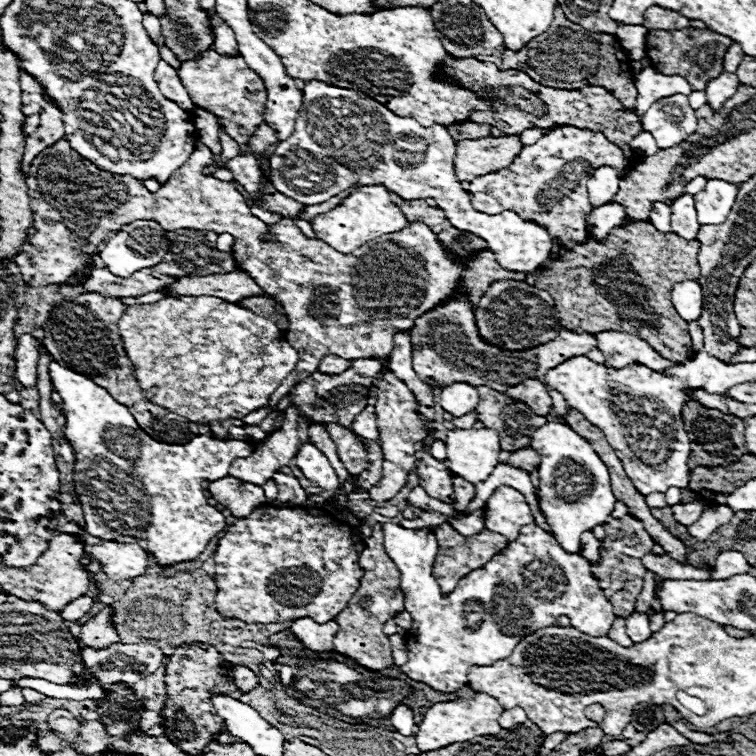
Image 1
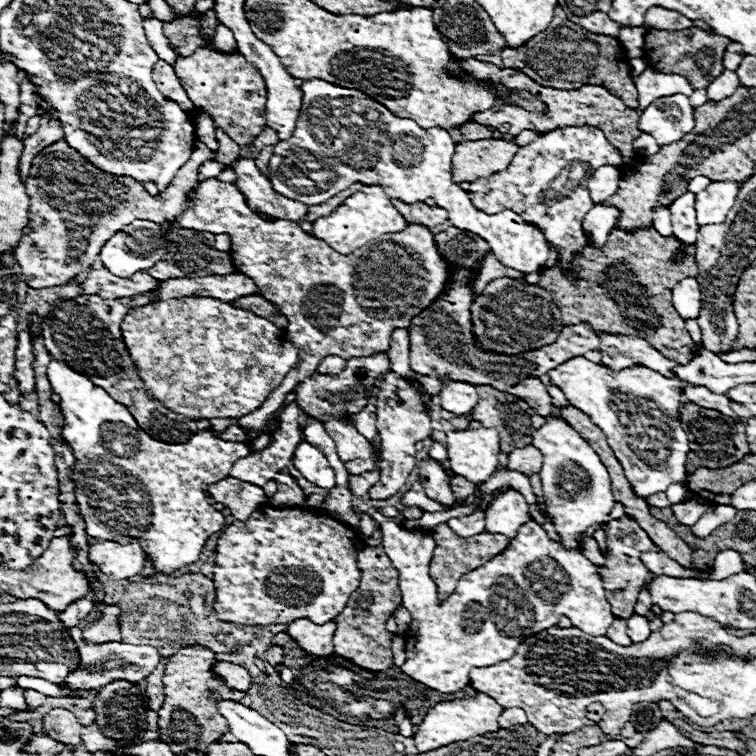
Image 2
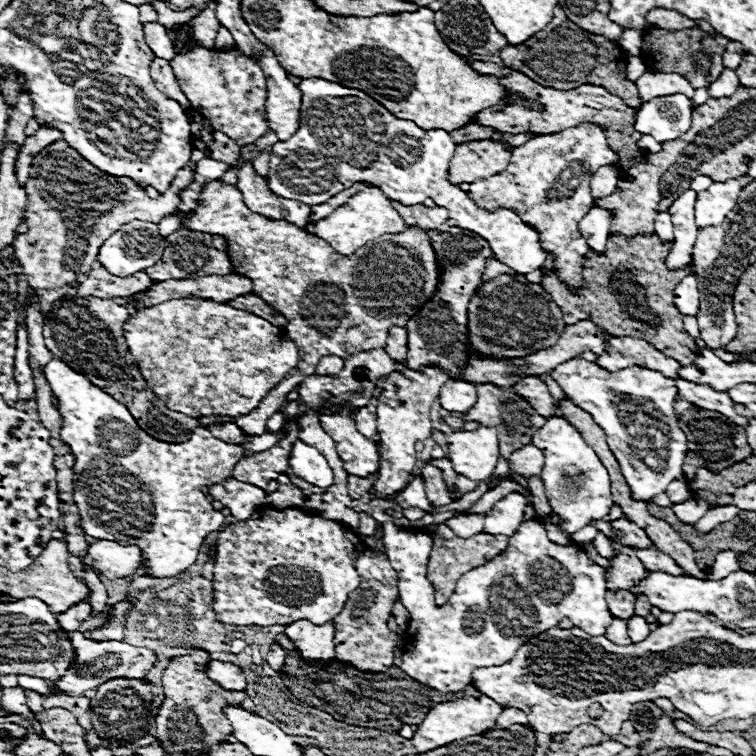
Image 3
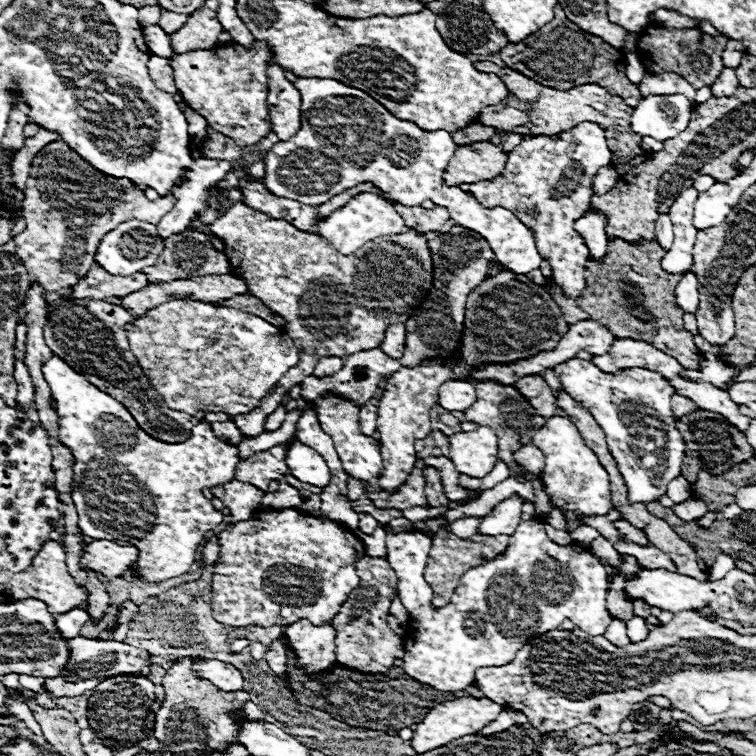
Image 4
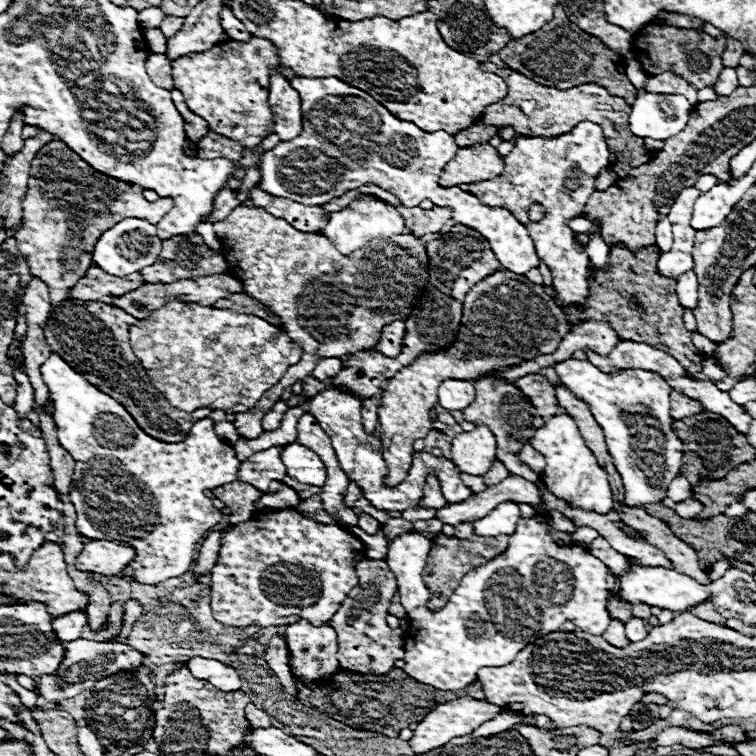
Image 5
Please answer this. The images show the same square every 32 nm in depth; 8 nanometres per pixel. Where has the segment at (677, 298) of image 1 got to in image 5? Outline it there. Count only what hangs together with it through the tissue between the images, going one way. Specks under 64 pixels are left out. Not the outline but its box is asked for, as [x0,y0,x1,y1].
[676,270,698,310]

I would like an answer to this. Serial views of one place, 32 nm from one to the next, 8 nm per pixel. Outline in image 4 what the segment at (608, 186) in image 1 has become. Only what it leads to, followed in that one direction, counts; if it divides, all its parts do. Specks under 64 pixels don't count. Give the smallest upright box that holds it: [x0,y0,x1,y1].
[592,166,618,194]

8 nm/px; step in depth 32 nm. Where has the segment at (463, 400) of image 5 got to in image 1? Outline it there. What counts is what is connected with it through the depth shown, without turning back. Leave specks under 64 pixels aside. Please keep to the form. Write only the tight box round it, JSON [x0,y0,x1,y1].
[440,382,478,418]

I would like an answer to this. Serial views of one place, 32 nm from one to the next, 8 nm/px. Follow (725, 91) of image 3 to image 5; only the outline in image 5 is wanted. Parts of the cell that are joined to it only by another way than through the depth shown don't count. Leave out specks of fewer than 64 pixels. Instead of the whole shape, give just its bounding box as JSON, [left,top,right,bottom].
[714,68,740,96]

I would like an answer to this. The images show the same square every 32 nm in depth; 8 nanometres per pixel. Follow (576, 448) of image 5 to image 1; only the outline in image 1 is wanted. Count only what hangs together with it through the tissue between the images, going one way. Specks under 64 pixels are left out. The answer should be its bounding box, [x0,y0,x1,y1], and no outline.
[530,424,614,554]

